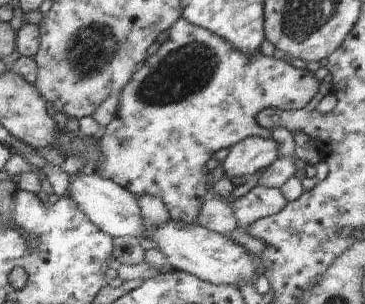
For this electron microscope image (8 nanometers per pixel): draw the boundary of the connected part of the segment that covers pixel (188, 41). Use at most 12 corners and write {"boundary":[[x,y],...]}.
{"boundary":[[184,17],[119,92],[97,173],[197,223],[213,152],[309,70]]}

